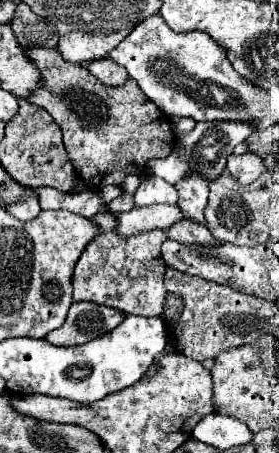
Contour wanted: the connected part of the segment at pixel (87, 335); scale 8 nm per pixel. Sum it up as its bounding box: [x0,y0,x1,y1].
[46,302,124,346]

